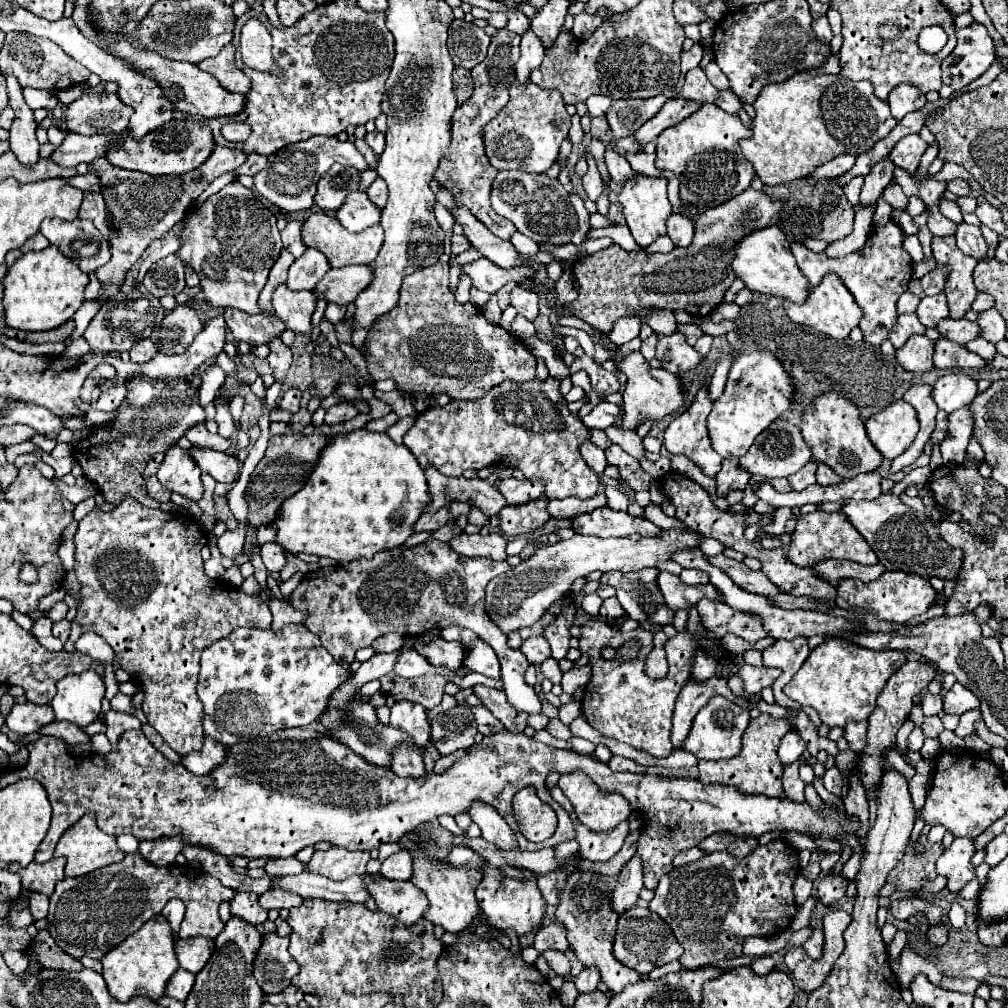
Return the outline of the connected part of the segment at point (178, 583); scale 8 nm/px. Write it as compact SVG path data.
M126 496L112 512L102 512L98 506L94 506L94 510L88 512L80 520L78 532L74 536L74 544L76 544L74 574L76 574L76 580L80 582L80 604L78 604L76 622L80 624L82 632L94 632L94 634L102 636L112 646L112 650L116 652L116 658L120 660L120 668L126 670L132 676L132 680L136 680L142 686L146 686L146 688L142 688L144 694L146 694L144 702L142 702L142 712L144 712L148 724L168 742L168 746L172 750L176 750L180 756L186 756L190 752L202 750L202 738L204 738L204 732L202 732L202 704L200 704L200 700L196 696L196 676L198 676L198 668L200 668L200 654L202 654L202 650L206 646L210 646L216 640L228 636L232 630L236 630L240 626L244 626L244 628L262 628L262 630L270 628L272 614L270 614L268 604L264 604L260 600L260 596L250 596L250 594L244 594L244 592L240 592L238 588L234 588L230 584L220 584L220 580L206 578L204 568L202 568L202 556L200 556L200 550L206 544L206 536L204 536L204 532L202 532L198 522L194 522L190 516L184 516L180 512L164 512L164 510L146 508L140 502L134 502L134 498L130 498L130 496Z

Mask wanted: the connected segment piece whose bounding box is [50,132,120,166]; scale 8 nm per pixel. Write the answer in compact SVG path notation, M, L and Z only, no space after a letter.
M68 132L64 142L50 154L50 160L58 166L76 166L80 162L92 162L104 156L104 146L120 136L82 136Z

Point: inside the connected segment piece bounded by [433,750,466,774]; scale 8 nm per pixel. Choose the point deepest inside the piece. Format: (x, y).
(444, 763)

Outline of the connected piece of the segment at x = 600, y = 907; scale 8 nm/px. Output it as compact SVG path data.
M582 870L574 872L566 880L566 888L562 890L562 902L558 904L556 918L568 930L568 942L576 958L584 966L594 966L612 994L620 994L628 984L636 984L642 980L642 976L634 974L634 970L626 970L626 966L622 966L622 962L618 962L612 954L618 914L610 906L610 888L600 874L582 872Z

